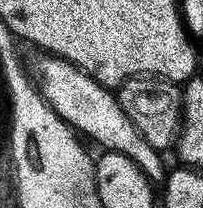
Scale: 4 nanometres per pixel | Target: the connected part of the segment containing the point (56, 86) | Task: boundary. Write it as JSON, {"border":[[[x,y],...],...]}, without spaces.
{"border":[[[49,57],[43,63],[42,74],[52,109],[65,123],[73,127],[79,136],[99,143],[103,152],[115,151],[130,158],[152,184],[158,185],[165,180],[168,167],[167,164],[162,164],[163,156],[155,147],[148,145],[140,129],[132,125],[132,121],[118,104],[117,94],[111,88],[101,87],[92,76],[69,63],[67,59]]]}

